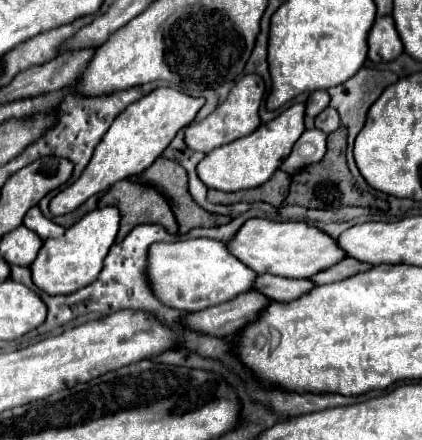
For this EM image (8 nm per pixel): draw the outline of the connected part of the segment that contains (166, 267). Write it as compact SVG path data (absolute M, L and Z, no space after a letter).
M192 238L174 244L158 242L148 250L148 278L154 294L172 308L198 312L250 292L258 274L230 254L228 244L214 238Z

